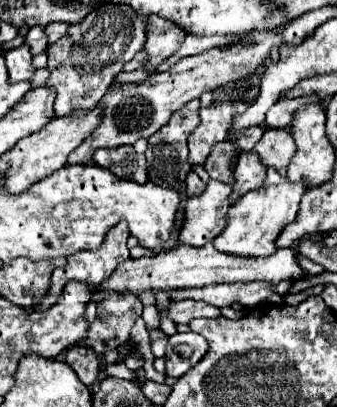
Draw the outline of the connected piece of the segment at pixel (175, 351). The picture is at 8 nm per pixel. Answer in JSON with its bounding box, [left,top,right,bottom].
[165,331,207,377]

